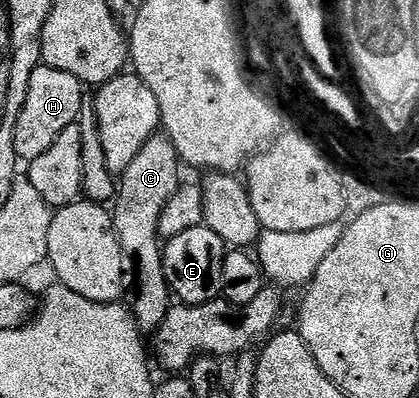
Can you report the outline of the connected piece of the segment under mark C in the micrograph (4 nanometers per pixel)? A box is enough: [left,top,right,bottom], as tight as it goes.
[112,134,184,334]

